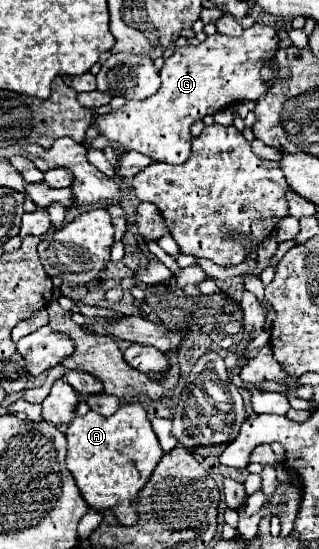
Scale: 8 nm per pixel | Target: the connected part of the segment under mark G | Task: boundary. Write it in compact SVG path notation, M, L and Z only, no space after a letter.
M255 22L237 38L213 34L197 46L177 48L159 72L163 82L153 96L131 100L119 110L97 116L95 126L101 136L125 150L137 150L167 164L183 164L191 154L189 128L195 120L241 100L257 100L267 92L269 84L259 78L259 70L273 60L277 44L275 28Z

